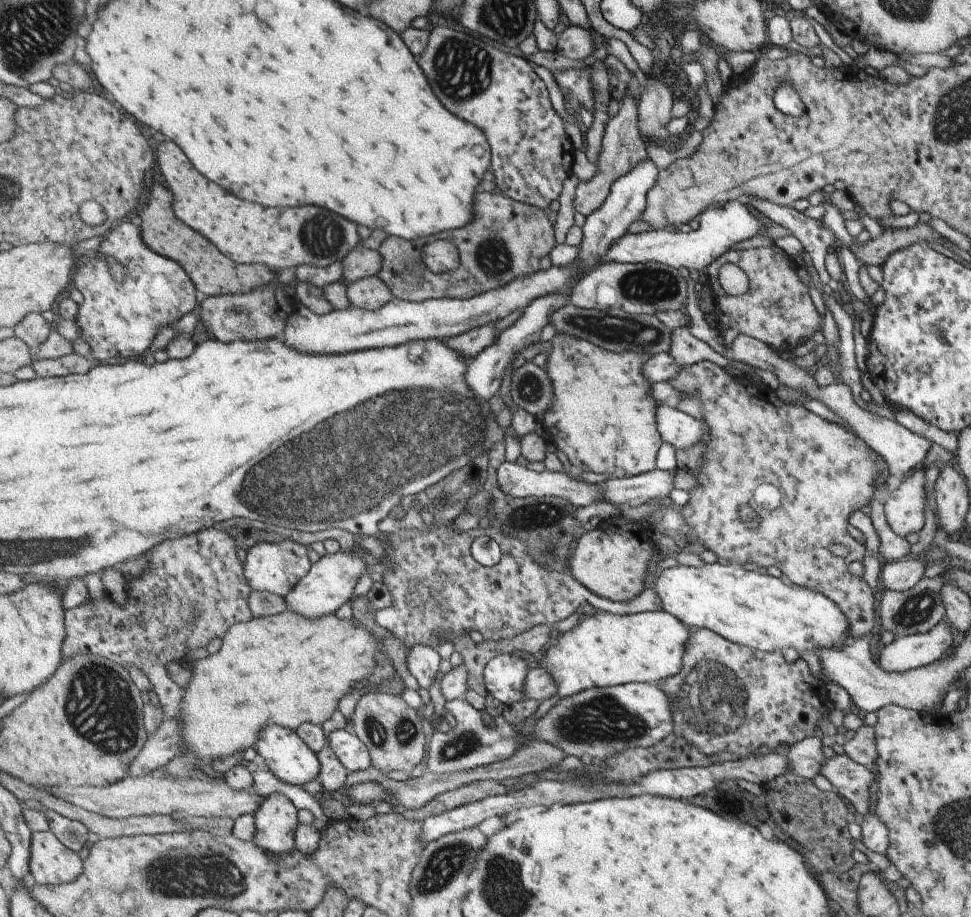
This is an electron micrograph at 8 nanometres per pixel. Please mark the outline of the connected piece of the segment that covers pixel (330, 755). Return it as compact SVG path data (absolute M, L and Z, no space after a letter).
M329 746L318 752L318 756L322 766L318 780L325 791L335 795L347 786L351 772Z

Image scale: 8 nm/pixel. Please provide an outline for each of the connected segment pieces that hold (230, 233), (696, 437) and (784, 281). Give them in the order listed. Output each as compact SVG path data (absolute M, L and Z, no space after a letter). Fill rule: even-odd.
M163 141L157 150L158 166L175 194L176 216L197 228L203 236L209 236L225 256L239 264L263 262L276 271L301 265L327 268L343 261L359 244L359 226L327 208L265 208L261 204L245 202L207 180L175 142Z
M665 405L657 406L656 424L661 440L670 444L678 456L681 450L708 440L708 426L703 419L697 420Z
M756 247L742 251L727 250L712 260L705 268L711 295L716 305L716 329L723 339L723 346L731 347L739 335L760 340L780 355L809 340L815 330L822 326L807 286L797 278L791 257L771 247ZM725 263L744 269L748 278L748 289L739 296L726 295L718 283L718 270Z

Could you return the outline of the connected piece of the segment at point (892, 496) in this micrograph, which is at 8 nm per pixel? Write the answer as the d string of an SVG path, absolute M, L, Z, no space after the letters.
M921 466L913 468L909 476L903 478L890 491L884 504L884 517L889 528L900 537L905 537L911 533L917 533L923 526L923 506L925 506L925 471Z

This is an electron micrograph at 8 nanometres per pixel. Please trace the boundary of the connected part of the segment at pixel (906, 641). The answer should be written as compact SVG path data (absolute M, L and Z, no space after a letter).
M944 619L926 633L915 633L894 640L880 648L877 664L886 671L916 669L947 654L954 642L952 626Z

